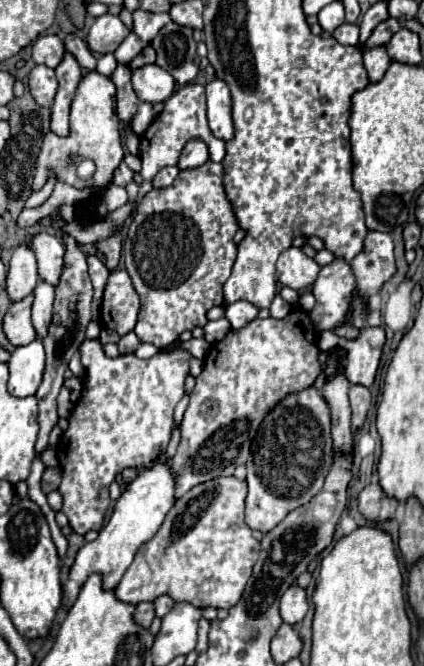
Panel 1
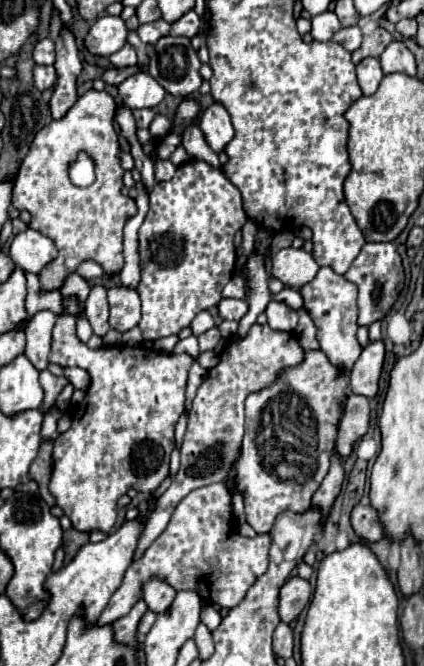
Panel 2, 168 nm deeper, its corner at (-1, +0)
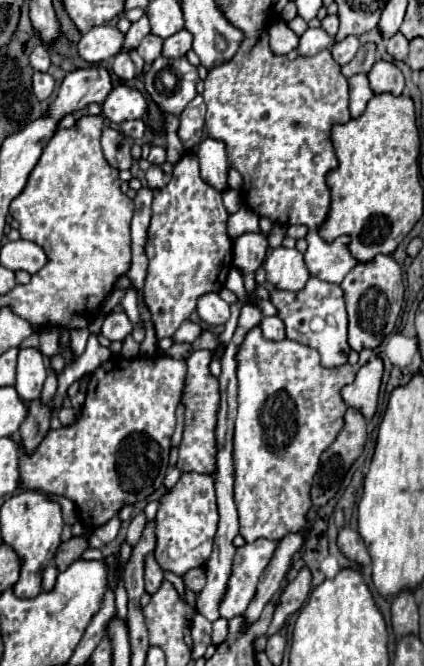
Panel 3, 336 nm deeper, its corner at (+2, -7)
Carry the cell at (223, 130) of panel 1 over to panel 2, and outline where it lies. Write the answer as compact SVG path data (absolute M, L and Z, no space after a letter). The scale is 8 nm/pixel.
M212 102L200 118L200 130L206 136L210 148L218 154L234 136L234 126L230 122L228 110L220 102Z

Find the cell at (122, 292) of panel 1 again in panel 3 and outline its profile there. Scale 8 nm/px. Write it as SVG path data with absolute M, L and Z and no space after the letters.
M111 313L101 329L101 335L105 335L109 341L123 341L131 333L131 323L125 313Z

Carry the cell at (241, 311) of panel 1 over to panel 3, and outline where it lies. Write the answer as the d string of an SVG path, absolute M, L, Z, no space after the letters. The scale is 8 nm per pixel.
M205 293L197 301L197 315L207 325L225 325L229 319L229 305L217 293Z

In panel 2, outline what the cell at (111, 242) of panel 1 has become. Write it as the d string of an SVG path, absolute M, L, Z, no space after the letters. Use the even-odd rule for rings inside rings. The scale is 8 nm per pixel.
M88 90L62 120L52 120L34 136L30 152L20 166L12 192L12 206L28 210L32 214L30 226L54 240L58 248L58 258L38 276L46 290L58 290L64 278L74 272L82 260L94 260L106 272L122 270L122 228L126 220L134 216L136 204L130 196L120 194L124 170L120 166L114 114L116 102L106 90ZM80 150L84 150L96 166L96 180L88 188L78 188L68 180L68 164Z

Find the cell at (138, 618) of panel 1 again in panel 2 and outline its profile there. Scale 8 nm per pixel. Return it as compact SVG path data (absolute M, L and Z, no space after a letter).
M138 600L134 604L134 608L130 610L130 614L118 618L112 626L114 626L114 636L118 642L124 642L124 644L132 644L136 640L136 634L138 634L138 624L142 620L142 616L146 614L148 606L144 600Z

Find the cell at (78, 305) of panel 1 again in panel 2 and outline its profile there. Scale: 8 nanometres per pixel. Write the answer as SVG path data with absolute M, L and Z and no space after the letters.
M64 296L62 306L64 306L62 314L66 314L66 316L74 316L74 318L84 316L84 302L80 302L76 296Z

